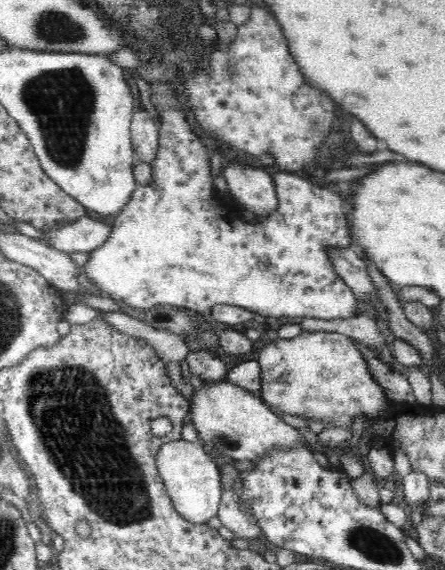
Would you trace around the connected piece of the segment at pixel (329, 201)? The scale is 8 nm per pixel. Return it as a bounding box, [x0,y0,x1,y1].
[82,83,358,320]

